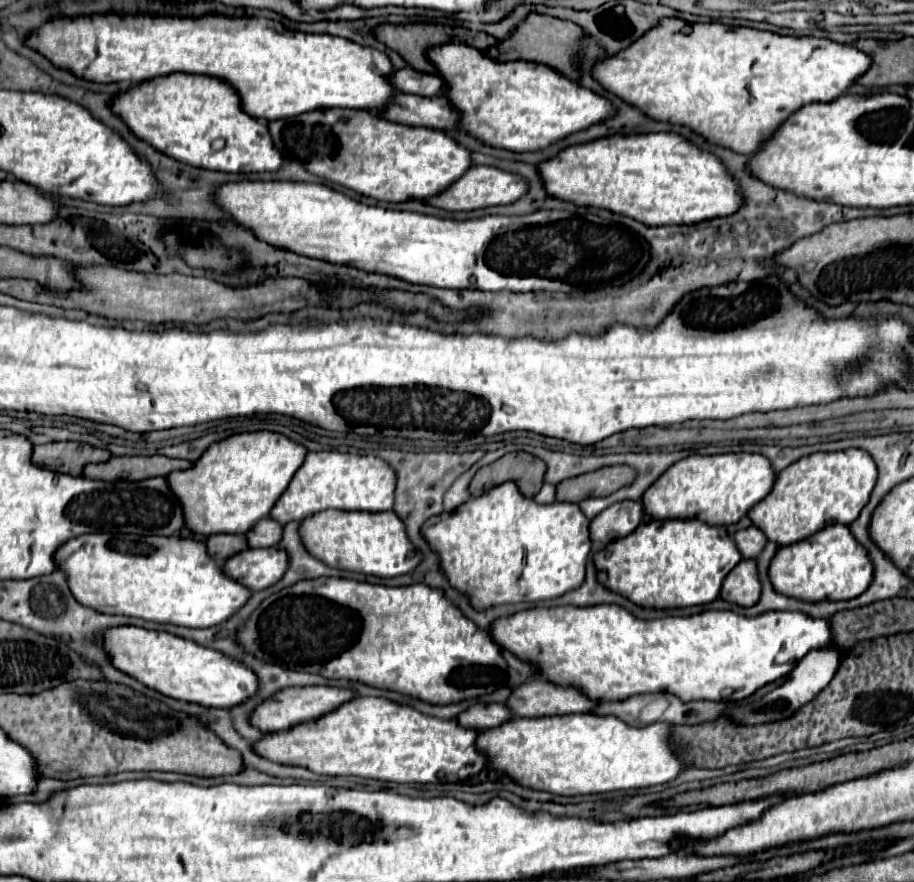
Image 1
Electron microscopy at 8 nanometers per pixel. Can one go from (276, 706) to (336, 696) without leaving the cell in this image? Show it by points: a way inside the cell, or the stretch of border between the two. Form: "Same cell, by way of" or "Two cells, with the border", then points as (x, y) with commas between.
Same cell, by way of (315, 711)

